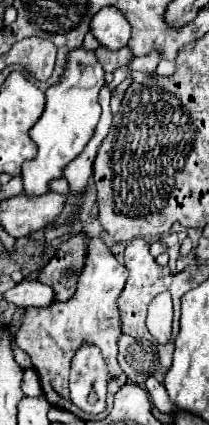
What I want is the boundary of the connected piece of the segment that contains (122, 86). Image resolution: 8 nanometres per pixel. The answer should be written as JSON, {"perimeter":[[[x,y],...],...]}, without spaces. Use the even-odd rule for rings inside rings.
{"perimeter":[[[127,77],[123,82],[121,82],[115,89],[112,91],[110,99],[110,107],[113,114],[116,114],[121,105],[121,101],[124,97],[125,91],[127,91],[127,85],[131,83],[131,77]]]}

